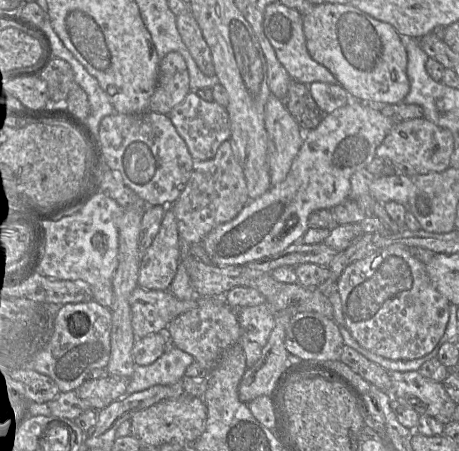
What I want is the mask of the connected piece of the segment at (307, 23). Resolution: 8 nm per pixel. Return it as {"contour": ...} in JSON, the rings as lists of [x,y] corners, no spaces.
{"contour":[[[331,3],[314,5],[308,13],[303,14],[302,24],[309,55],[313,60],[326,67],[333,74],[338,83],[350,95],[352,100],[365,104],[398,104],[403,102],[410,90],[409,79],[407,76],[407,52],[405,48],[405,38],[403,38],[392,25],[371,17],[351,4]]]}

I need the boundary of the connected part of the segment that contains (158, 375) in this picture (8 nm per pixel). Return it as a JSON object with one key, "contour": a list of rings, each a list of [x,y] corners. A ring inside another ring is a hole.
{"contour":[[[170,346],[156,361],[149,365],[134,365],[126,394],[132,394],[155,385],[178,386],[186,368],[194,357],[175,346]]]}

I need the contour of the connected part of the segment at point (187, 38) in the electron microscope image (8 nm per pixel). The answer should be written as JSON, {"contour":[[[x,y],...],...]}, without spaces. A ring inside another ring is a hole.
{"contour":[[[190,10],[177,15],[176,24],[184,44],[201,72],[206,76],[214,76],[215,68],[210,49]]]}

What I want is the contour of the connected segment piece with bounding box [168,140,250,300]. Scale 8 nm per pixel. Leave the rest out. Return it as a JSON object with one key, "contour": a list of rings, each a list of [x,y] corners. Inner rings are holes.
{"contour":[[[224,141],[213,158],[193,161],[190,178],[172,204],[180,237],[180,263],[168,289],[174,296],[180,300],[197,297],[182,259],[188,256],[192,244],[202,243],[205,236],[216,226],[234,219],[249,201],[243,169],[234,156],[230,141]]]}

